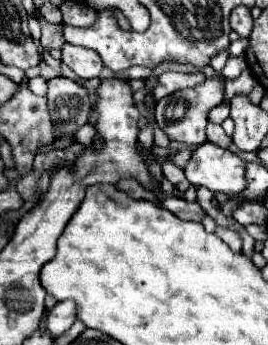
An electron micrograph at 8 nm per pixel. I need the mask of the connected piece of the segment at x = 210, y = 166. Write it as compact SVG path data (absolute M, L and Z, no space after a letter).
M203 143L185 167L185 177L189 179L189 183L205 185L213 193L219 191L237 195L247 187L245 169L245 161L241 161L229 149L213 143Z

